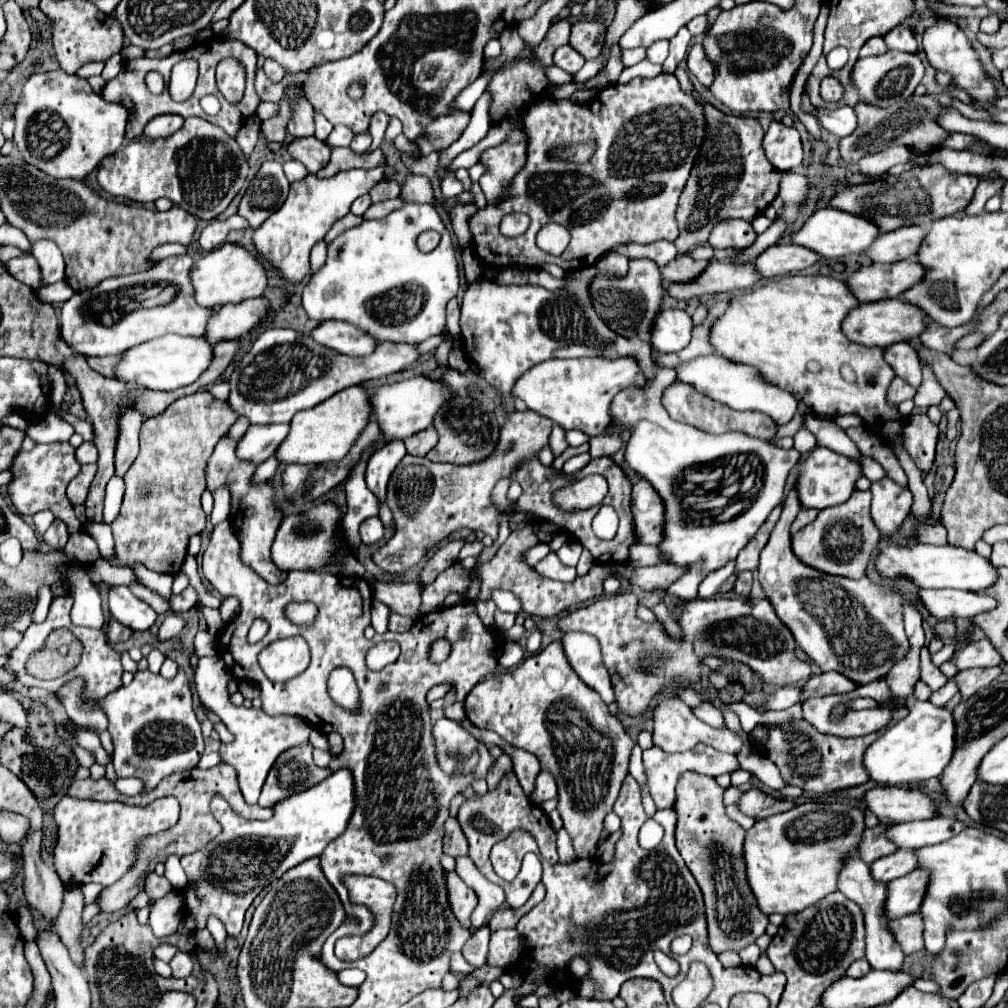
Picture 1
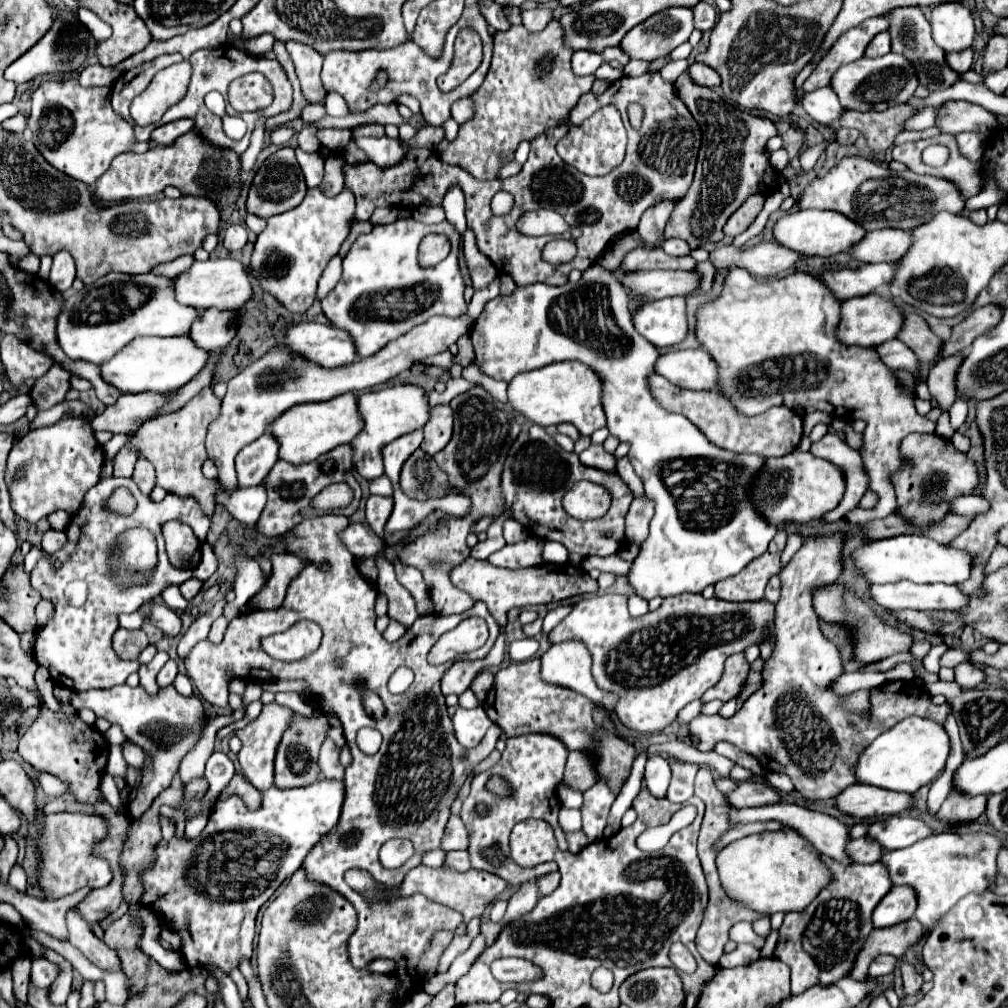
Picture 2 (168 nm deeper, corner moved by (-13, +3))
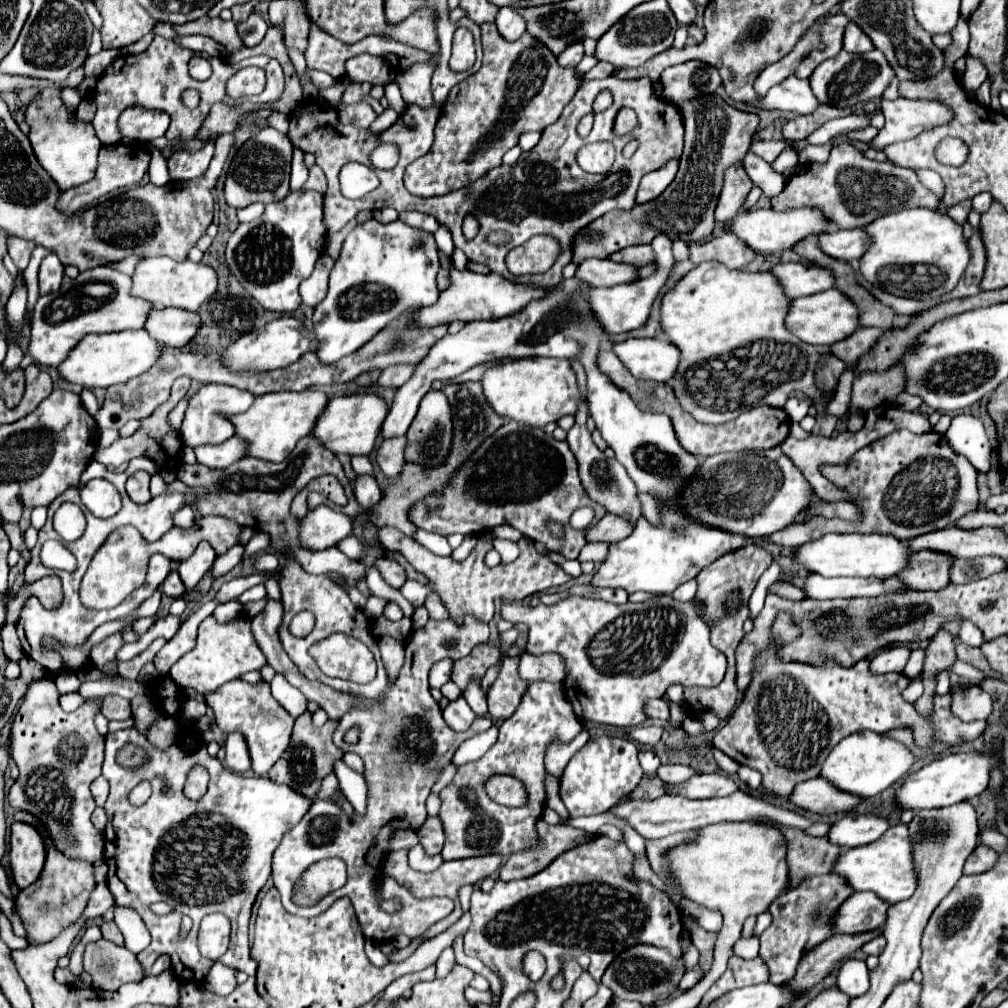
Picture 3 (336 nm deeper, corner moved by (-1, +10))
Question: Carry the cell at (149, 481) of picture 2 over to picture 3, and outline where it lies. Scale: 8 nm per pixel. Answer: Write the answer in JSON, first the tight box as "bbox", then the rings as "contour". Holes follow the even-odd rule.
{"bbox":[127,472,151,504],"contour":[[[135,472],[133,476],[129,476],[127,494],[135,504],[147,504],[151,500],[149,480],[151,480],[151,476],[147,472]]]}

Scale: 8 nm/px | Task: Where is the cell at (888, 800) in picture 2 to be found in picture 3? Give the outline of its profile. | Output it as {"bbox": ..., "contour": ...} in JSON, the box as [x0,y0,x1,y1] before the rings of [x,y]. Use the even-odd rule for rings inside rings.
{"bbox":[789,778,861,814],"contour":[[[811,778],[795,786],[789,796],[789,802],[817,814],[837,814],[851,810],[861,802],[861,798],[851,798],[847,794],[839,794],[831,784],[821,778]]]}

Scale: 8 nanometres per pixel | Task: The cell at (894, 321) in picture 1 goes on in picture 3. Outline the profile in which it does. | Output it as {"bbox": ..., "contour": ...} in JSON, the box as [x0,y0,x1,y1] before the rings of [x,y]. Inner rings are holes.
{"bbox":[785,288,855,346],"contour":[[[831,288],[813,296],[805,296],[805,298],[795,298],[789,304],[787,316],[785,316],[785,326],[791,334],[795,334],[801,342],[805,344],[813,344],[813,346],[831,346],[843,338],[847,338],[847,334],[855,332],[855,306],[851,306],[851,302],[847,302],[847,298],[843,298],[843,294],[839,294],[839,290]]]}

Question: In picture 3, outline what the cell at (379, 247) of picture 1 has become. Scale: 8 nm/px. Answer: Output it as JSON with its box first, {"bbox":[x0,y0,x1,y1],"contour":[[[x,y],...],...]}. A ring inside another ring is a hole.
{"bbox":[313,220,439,364],"contour":[[[377,220],[357,224],[335,262],[329,292],[313,312],[313,330],[319,342],[317,358],[321,364],[333,364],[343,356],[357,352],[387,322],[407,308],[435,304],[439,298],[435,282],[437,272],[439,256],[433,234],[415,230],[399,220],[391,224],[379,224]]]}

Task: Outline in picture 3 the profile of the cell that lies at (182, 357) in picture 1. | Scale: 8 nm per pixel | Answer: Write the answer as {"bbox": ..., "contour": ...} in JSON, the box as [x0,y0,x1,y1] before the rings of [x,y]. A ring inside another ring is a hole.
{"bbox":[57,330,161,388],"contour":[[[123,330],[111,334],[87,334],[57,366],[59,378],[83,388],[109,388],[149,370],[161,354],[161,346],[145,330]]]}

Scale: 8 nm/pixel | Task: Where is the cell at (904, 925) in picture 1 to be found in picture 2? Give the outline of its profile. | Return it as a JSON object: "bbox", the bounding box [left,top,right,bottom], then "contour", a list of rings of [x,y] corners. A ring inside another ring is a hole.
{"bbox":[851,919,925,979],"contour":[[[909,919],[891,927],[875,929],[871,937],[867,939],[867,945],[863,947],[863,953],[859,953],[859,961],[855,961],[855,973],[851,973],[853,979],[865,979],[869,963],[881,955],[889,953],[893,957],[903,957],[911,947],[915,947],[925,937],[925,929],[917,919]]]}

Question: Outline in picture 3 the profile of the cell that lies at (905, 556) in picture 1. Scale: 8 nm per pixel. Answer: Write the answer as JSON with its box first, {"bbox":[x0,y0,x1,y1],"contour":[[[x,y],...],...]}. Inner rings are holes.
{"bbox":[795,534,909,578],"contour":[[[827,534],[819,540],[805,542],[795,548],[795,560],[807,572],[821,576],[875,576],[887,578],[899,574],[909,560],[907,544],[881,534]]]}

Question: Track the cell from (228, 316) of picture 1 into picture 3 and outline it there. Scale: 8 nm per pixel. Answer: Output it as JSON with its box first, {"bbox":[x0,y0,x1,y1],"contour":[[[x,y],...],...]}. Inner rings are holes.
{"bbox":[143,308,199,348],"contour":[[[151,308],[143,328],[157,344],[181,348],[197,334],[199,316],[175,308]]]}

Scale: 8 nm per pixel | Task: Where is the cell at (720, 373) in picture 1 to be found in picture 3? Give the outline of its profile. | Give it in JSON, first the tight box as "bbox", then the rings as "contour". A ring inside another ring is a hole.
{"bbox":[613,338,679,382],"contour":[[[627,338],[623,342],[617,342],[613,346],[613,352],[627,366],[627,370],[641,380],[667,382],[679,364],[679,348],[671,346],[665,338]]]}

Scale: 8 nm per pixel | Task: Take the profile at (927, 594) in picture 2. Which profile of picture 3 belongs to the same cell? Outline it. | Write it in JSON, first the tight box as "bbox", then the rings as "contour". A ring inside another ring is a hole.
{"bbox":[803,574,905,600],"contour":[[[809,574],[803,586],[805,598],[825,600],[825,598],[855,598],[855,596],[879,596],[885,592],[905,590],[897,578],[823,578],[819,574]]]}

